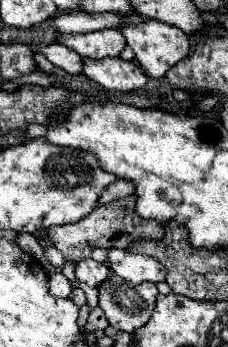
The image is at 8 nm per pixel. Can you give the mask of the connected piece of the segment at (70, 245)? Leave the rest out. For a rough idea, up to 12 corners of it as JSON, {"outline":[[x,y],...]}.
{"outline":[[135,196],[99,206],[75,224],[43,232],[65,260],[93,248],[161,238],[163,224],[137,216]]}

